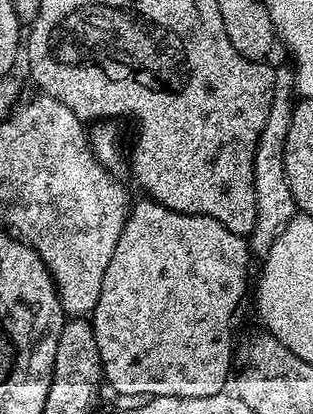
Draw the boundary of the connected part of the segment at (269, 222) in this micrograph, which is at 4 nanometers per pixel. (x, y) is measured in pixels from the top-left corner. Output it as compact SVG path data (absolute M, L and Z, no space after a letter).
M289 66L278 67L274 72L274 100L272 109L268 109L268 121L264 121L264 129L260 129L260 137L256 141L256 153L254 154L254 188L256 189L256 225L254 232L248 236L248 246L251 252L264 253L272 249L276 237L288 225L288 221L296 214L296 204L292 197L292 189L288 185L288 173L286 172L286 142L288 141L288 129L292 125L292 113L295 100L290 99L290 94L295 94L294 73Z

